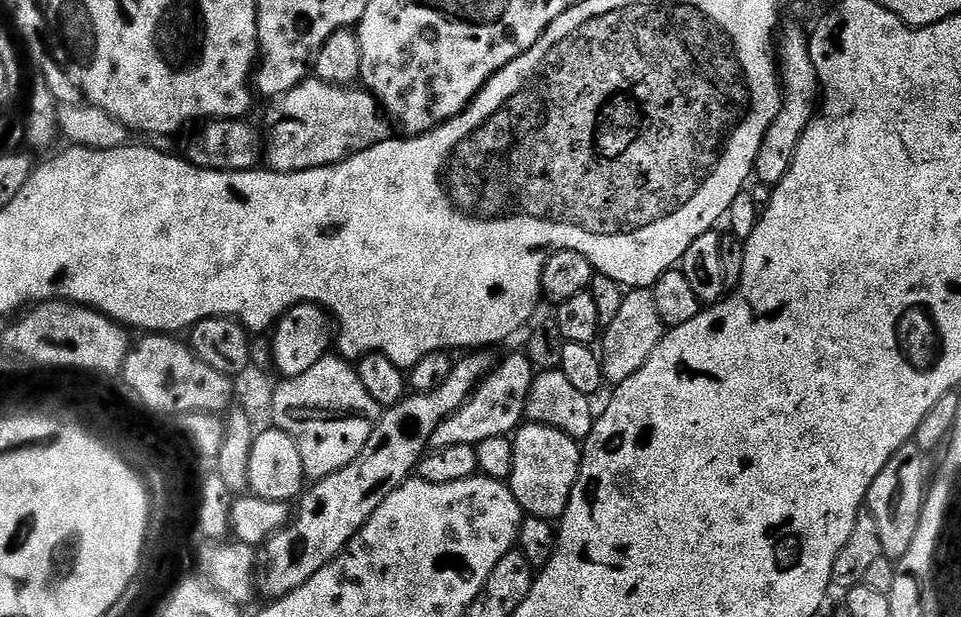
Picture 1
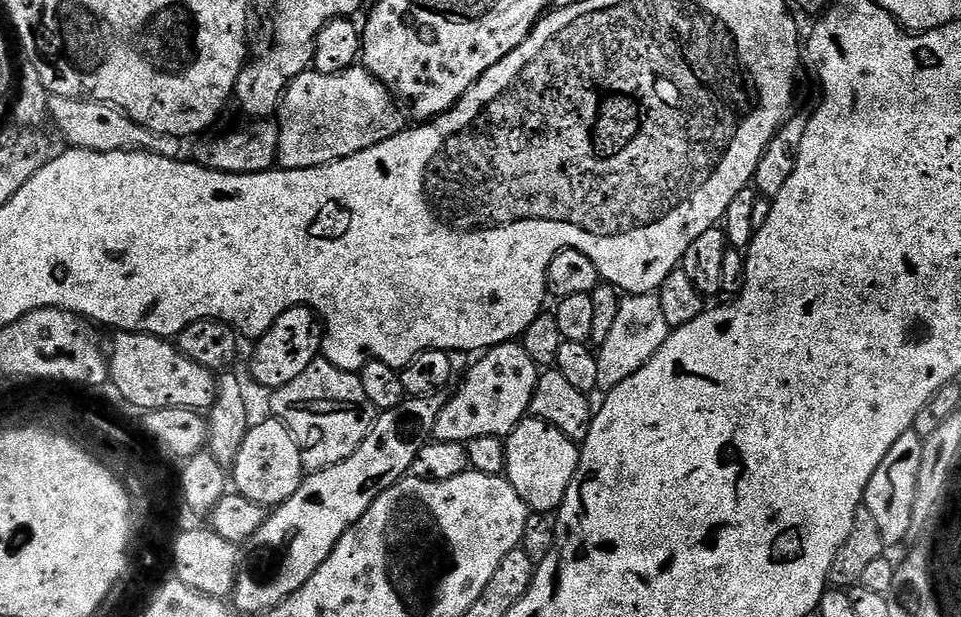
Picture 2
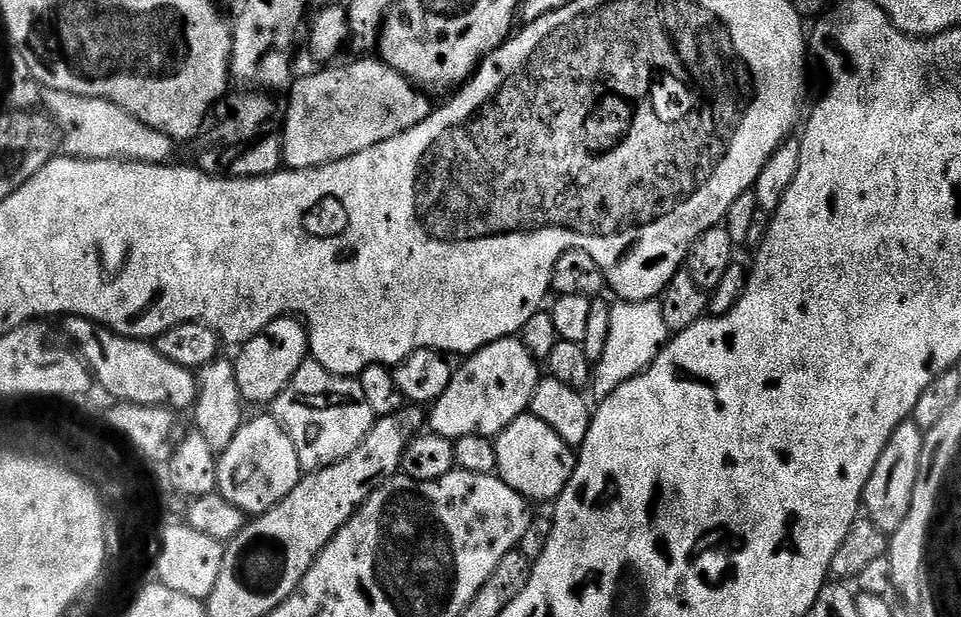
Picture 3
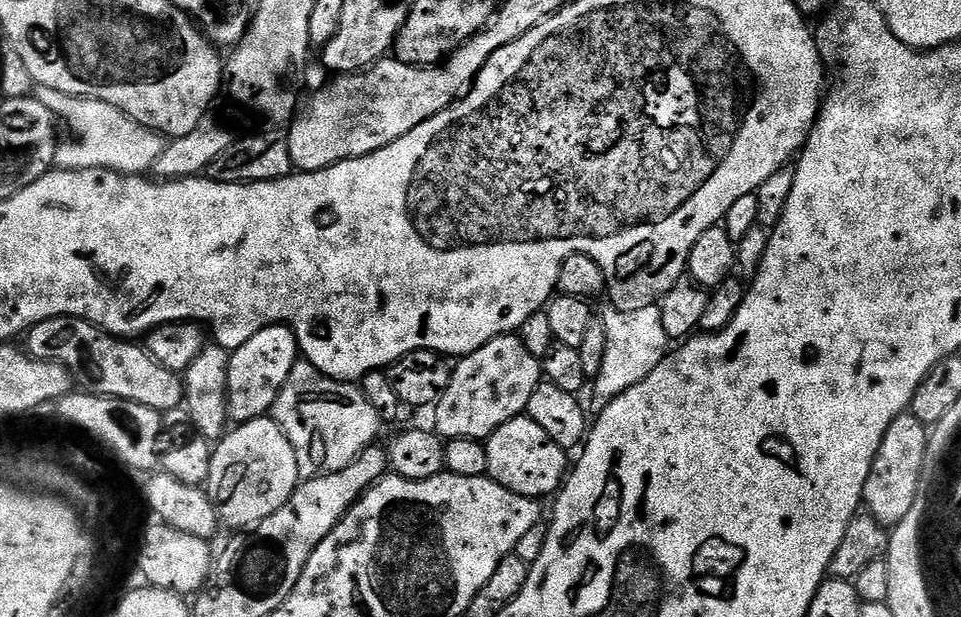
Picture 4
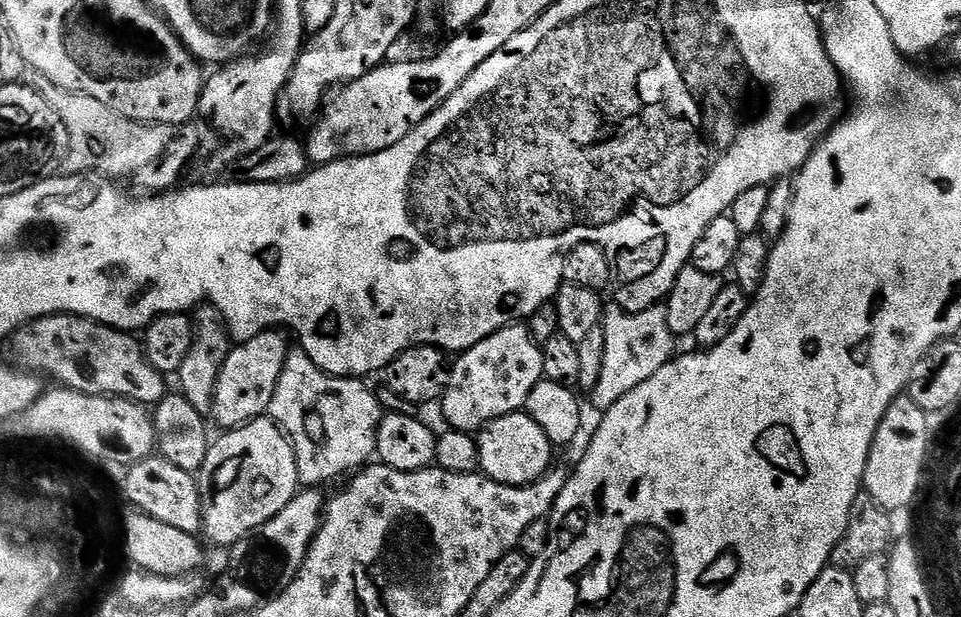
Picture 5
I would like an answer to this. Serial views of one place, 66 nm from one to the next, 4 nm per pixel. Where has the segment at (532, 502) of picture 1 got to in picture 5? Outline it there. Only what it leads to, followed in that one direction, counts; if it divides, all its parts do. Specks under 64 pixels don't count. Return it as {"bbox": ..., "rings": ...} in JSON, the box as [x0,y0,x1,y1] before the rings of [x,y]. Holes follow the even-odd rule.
{"bbox":[476,410,554,488],"rings":[[[523,410],[506,414],[480,429],[476,436],[476,445],[480,472],[494,482],[506,486],[524,488],[527,484],[533,484],[542,479],[554,464],[554,445],[550,438],[546,438],[546,433],[538,427],[538,422],[534,422],[534,418],[530,418]]]}

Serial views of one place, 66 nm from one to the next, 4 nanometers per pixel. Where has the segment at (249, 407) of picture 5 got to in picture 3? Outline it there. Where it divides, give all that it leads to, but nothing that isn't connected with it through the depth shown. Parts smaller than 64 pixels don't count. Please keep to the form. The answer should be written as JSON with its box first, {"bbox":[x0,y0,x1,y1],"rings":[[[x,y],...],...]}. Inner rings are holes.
{"bbox":[234,318,309,406],"rings":[[[296,318],[275,320],[250,343],[243,345],[239,352],[240,357],[235,357],[234,363],[241,397],[249,405],[268,406],[278,398],[278,394],[282,394],[282,390],[292,381],[296,371],[304,365],[305,360],[309,359],[308,329]]]}

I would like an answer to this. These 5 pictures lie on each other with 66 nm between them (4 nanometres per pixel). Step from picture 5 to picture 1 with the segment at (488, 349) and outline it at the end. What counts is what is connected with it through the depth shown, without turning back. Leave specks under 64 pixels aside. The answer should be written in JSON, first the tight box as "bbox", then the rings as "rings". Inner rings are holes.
{"bbox":[432,351,534,448],"rings":[[[523,351],[508,356],[497,363],[492,371],[480,381],[472,397],[454,414],[450,414],[434,430],[432,448],[446,446],[473,446],[486,442],[486,438],[498,438],[515,433],[525,419],[524,407],[530,394],[534,369]]]}

